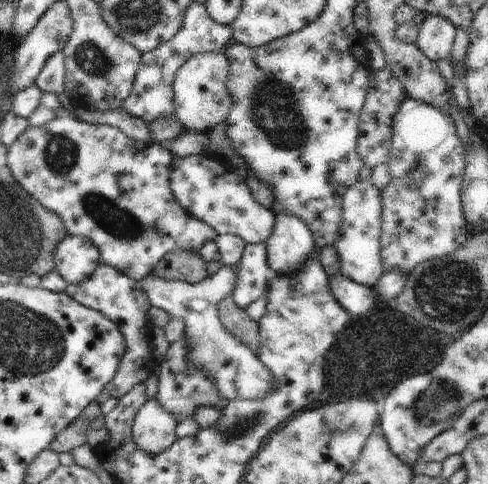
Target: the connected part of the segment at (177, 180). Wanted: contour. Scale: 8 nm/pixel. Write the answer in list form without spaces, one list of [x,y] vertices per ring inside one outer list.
[[[201,153],[172,160],[170,190],[194,218],[204,220],[219,234],[238,235],[248,244],[265,243],[274,230],[275,214],[254,200],[247,184],[230,172],[224,162]]]

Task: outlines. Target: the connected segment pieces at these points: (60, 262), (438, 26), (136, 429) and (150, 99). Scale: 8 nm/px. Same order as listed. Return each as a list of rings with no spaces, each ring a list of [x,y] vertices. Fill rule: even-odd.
[[[67,235],[56,247],[53,270],[68,284],[82,284],[99,264],[100,250],[90,238]]]
[[[427,15],[420,25],[415,45],[426,58],[434,61],[448,59],[452,52],[456,28],[440,15]]]
[[[154,397],[147,400],[134,417],[131,428],[132,440],[140,450],[152,456],[162,454],[177,441],[176,424],[174,414],[166,412]]]
[[[192,1],[186,9],[182,28],[176,32],[176,36],[168,42],[163,42],[146,54],[142,53],[140,58],[140,68],[136,72],[134,84],[130,96],[123,102],[121,109],[128,112],[130,116],[135,116],[152,124],[156,118],[170,118],[176,114],[174,108],[174,80],[178,68],[190,60],[194,54],[213,52],[218,54],[226,50],[233,42],[233,28],[223,24],[218,24],[206,10],[203,4]]]

